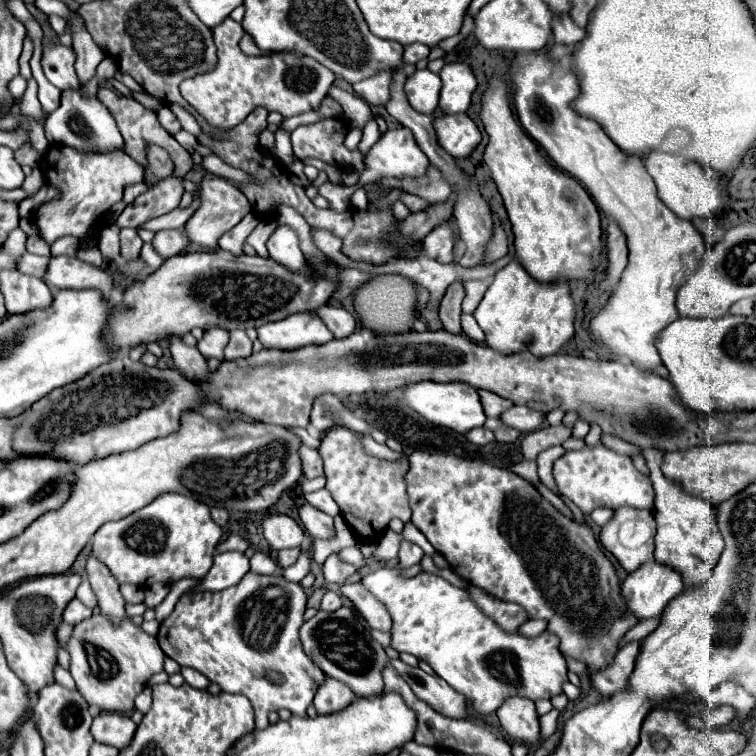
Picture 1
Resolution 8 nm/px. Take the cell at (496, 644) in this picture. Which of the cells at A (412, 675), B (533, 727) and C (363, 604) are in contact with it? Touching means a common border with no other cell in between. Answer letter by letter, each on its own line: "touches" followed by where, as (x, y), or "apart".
A: touches (453, 688)
B: touches (515, 695)
C: touches (380, 602)

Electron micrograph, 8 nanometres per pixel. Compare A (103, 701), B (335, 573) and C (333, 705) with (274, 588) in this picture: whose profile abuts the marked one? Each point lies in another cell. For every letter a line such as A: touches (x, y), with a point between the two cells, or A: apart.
A: touches (161, 648)
B: apart
C: touches (316, 690)

